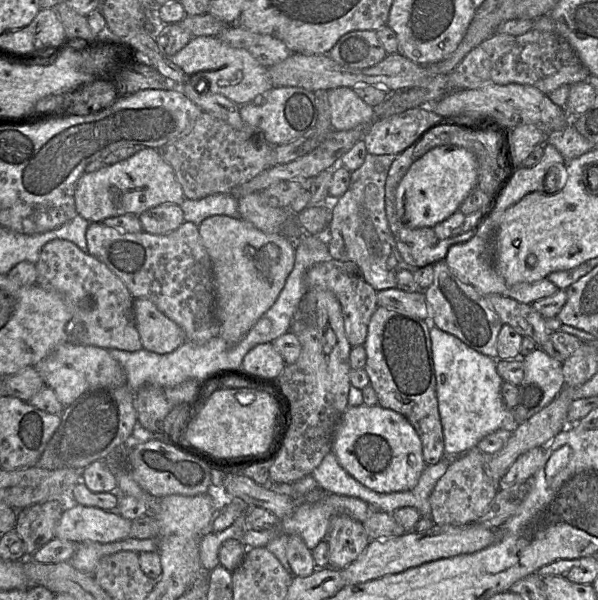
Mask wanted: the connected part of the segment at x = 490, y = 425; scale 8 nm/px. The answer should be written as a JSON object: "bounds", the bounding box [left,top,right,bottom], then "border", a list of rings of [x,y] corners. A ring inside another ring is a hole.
{"bounds":[430,326,519,456],"border":[[[437,326],[430,329],[430,336],[445,456],[462,455],[499,428],[512,432],[519,423],[515,422],[512,410],[504,405],[501,396],[504,381],[497,372],[497,360],[474,350]]]}

